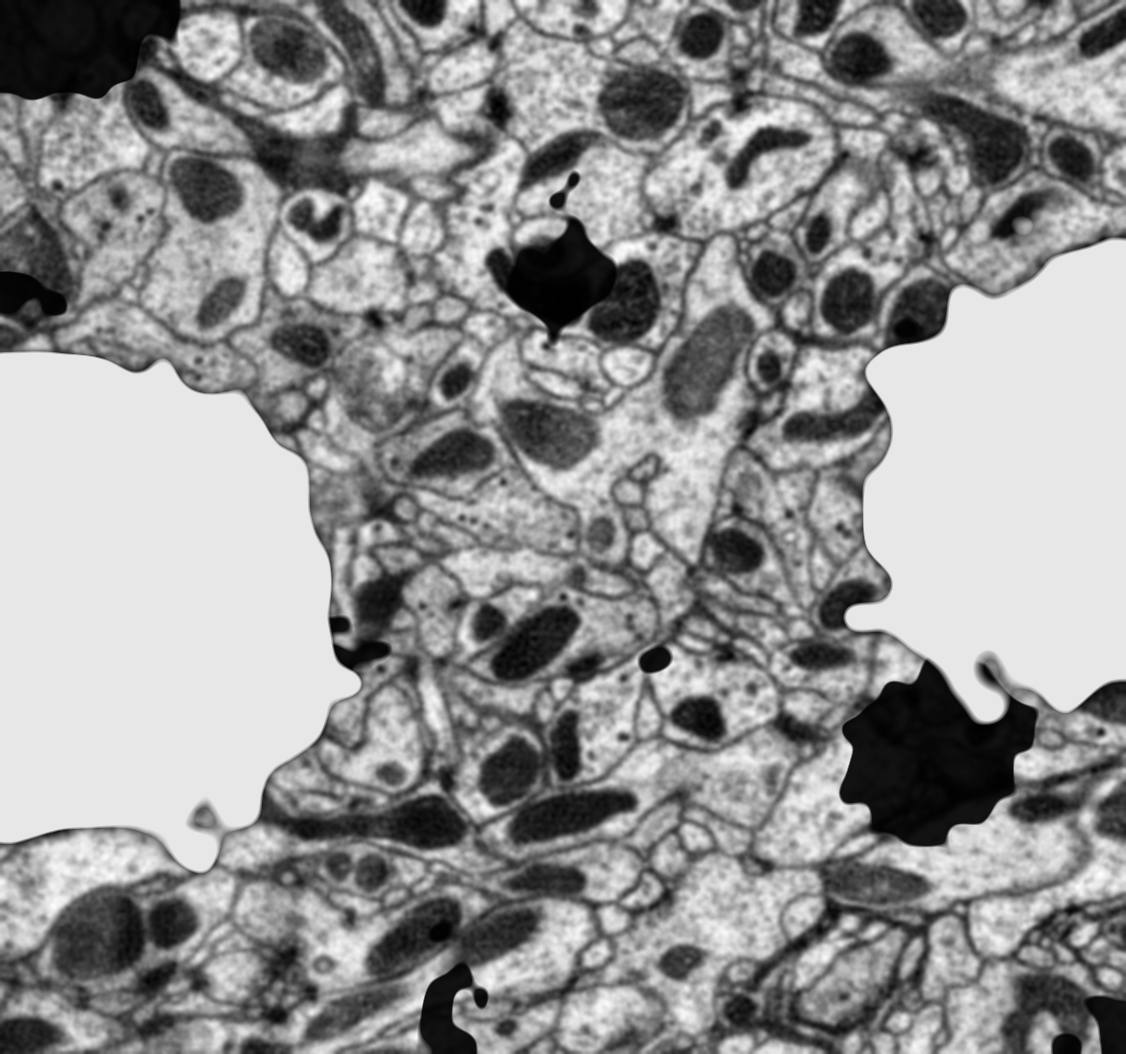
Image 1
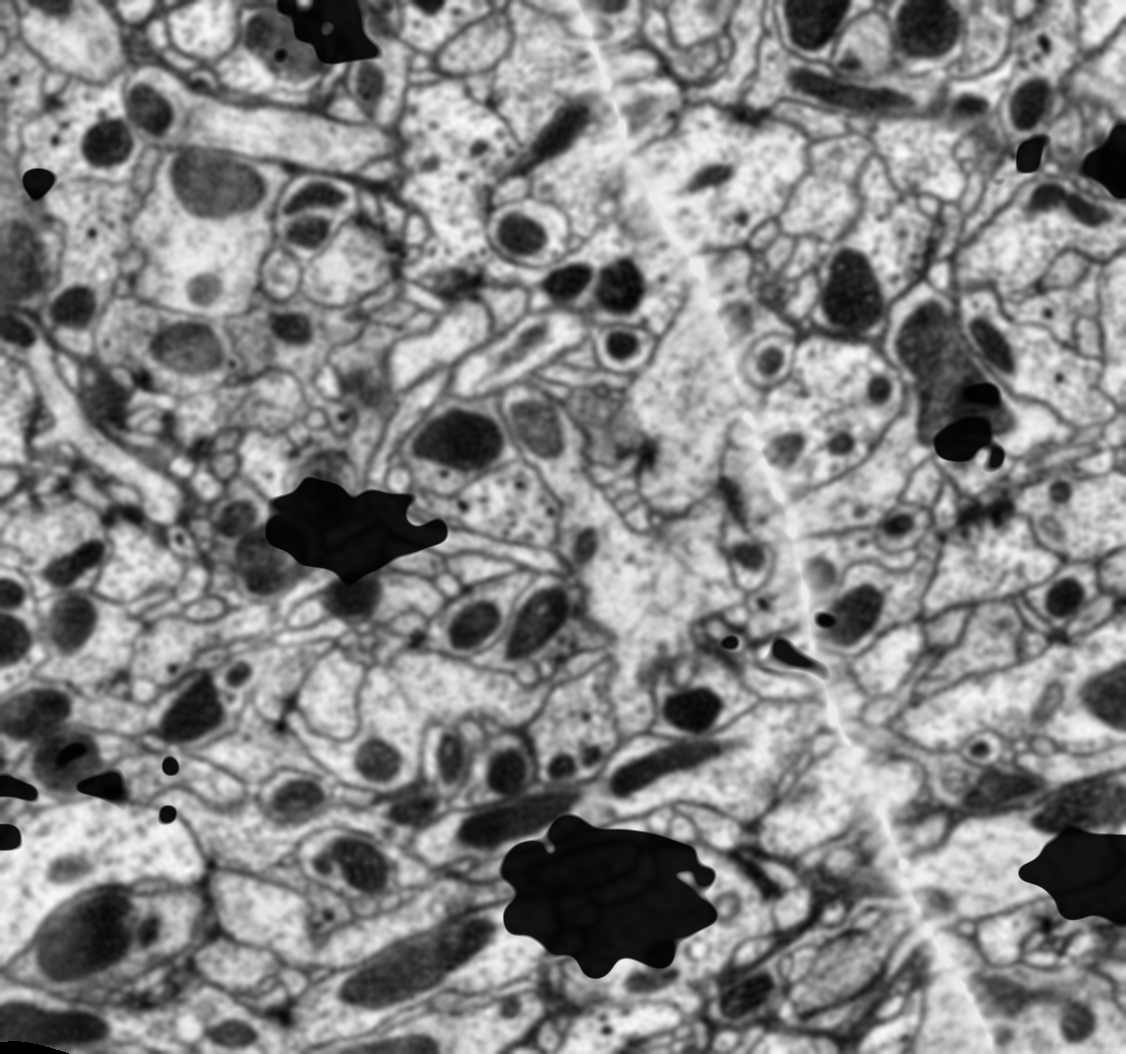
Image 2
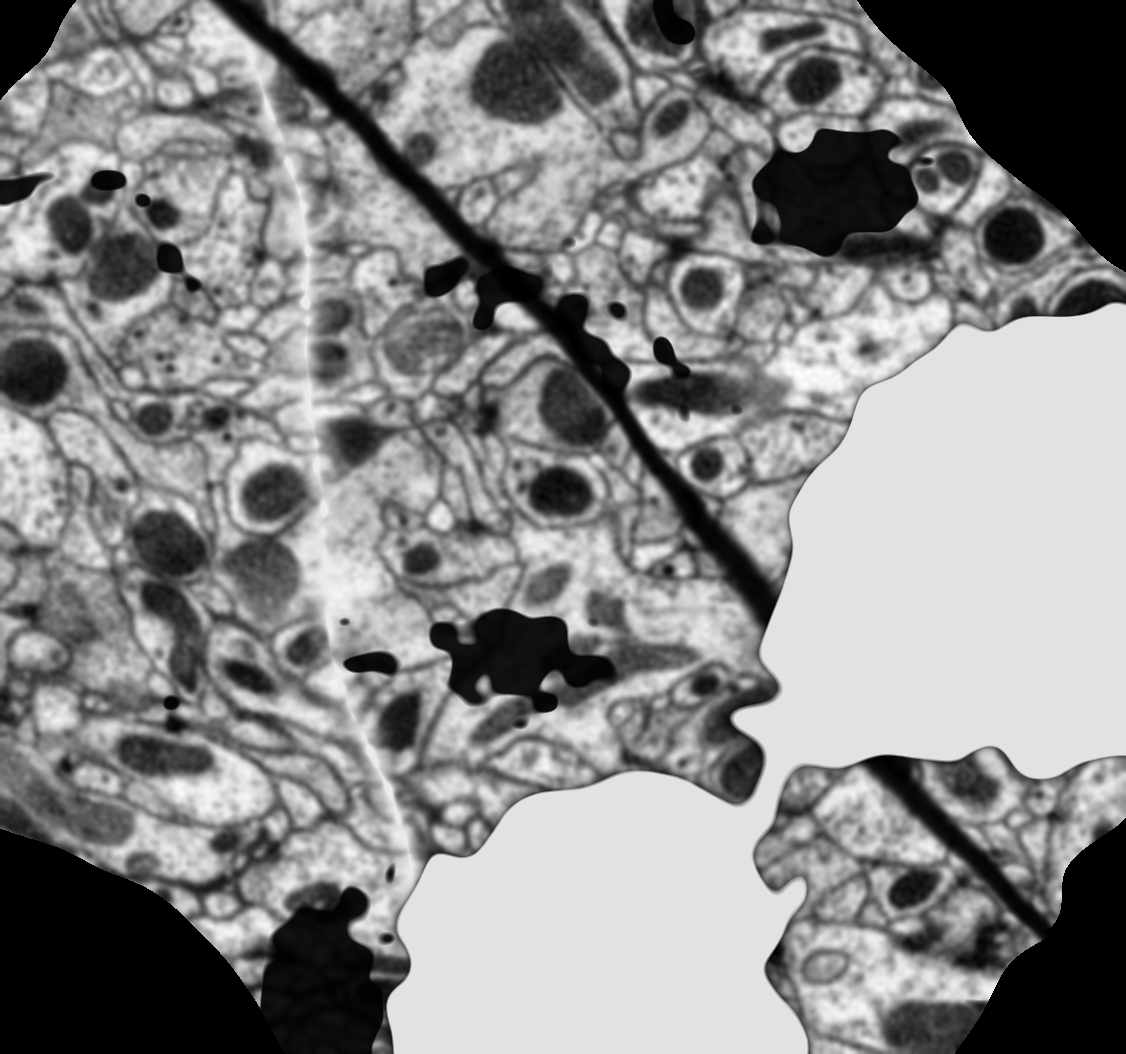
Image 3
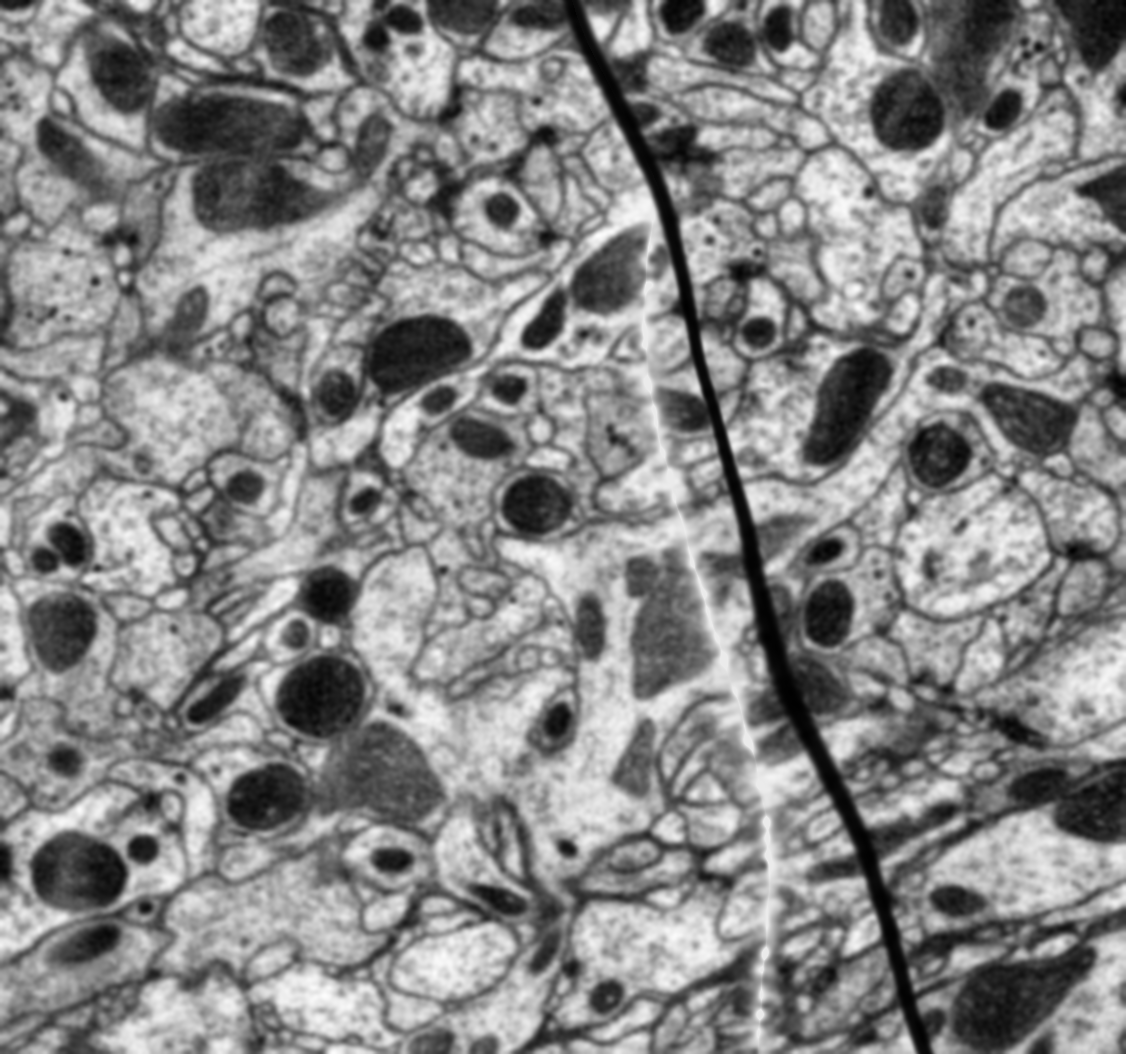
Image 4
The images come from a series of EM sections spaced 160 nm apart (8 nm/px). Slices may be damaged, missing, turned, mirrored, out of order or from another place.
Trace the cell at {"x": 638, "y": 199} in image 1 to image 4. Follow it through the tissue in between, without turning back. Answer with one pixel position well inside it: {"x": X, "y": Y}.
{"x": 575, "y": 210}

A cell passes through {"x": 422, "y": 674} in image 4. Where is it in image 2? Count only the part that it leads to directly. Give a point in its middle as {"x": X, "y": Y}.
{"x": 472, "y": 622}

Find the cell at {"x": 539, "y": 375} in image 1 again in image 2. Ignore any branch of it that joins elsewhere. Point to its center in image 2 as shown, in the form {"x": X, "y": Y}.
{"x": 572, "y": 377}

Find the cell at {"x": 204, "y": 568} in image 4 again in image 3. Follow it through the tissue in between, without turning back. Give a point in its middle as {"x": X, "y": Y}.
{"x": 278, "y": 320}

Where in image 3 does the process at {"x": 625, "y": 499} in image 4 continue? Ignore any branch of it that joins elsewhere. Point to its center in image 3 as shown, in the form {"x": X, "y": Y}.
{"x": 644, "y": 555}

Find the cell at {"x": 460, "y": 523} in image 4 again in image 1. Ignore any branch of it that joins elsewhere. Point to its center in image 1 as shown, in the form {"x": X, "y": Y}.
{"x": 449, "y": 454}

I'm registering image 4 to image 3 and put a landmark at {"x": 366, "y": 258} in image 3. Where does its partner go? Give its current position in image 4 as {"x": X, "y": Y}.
{"x": 228, "y": 463}

